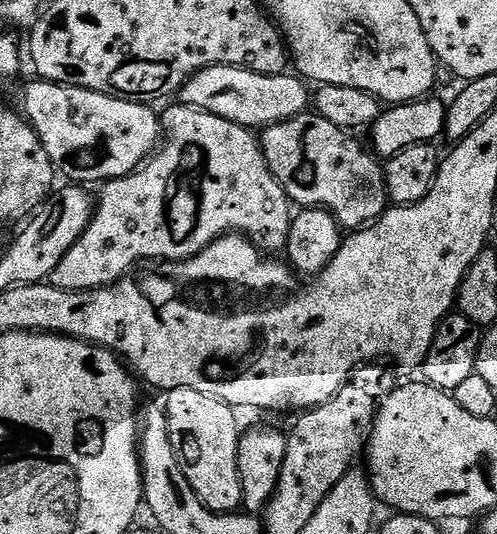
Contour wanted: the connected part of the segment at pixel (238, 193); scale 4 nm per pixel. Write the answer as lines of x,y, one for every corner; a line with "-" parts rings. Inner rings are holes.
176,103
172,109
162,110
161,120
165,140
134,173
130,173
128,177
118,177
115,181
108,181
102,186
103,194
98,194
94,218
89,223
86,231
79,236
77,243
73,243
73,247
69,247
69,255
65,255
65,259
61,259
61,263
57,263
57,267
52,271
49,278
50,284
65,291
100,289
128,276
140,263
184,261
193,255
197,255
205,247
209,247
218,237
226,237
228,235
245,235
248,241
252,241
254,245
259,246
260,250
266,251
271,255
278,254
275,253
278,249
279,252
286,250
287,236
289,235
289,227
293,216
293,202
281,187
281,183
277,183
273,171
269,171
269,163
263,154
260,138
245,125
238,125
229,119
221,119
221,115
213,115
204,109
194,109
193,106
182,103

